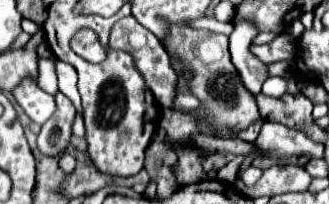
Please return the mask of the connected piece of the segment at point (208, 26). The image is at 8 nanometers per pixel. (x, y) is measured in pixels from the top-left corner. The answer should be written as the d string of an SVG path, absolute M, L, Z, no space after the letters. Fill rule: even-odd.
M209 16L195 20L191 26L193 28L205 28L205 30L211 30L211 32L221 32L221 34L227 34L227 30L233 30L233 22L219 22L219 20L209 18Z

